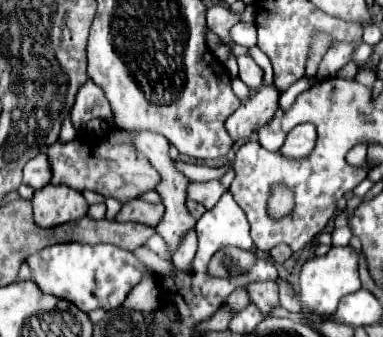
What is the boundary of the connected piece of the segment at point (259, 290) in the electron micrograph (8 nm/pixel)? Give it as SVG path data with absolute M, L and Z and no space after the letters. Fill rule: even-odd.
M264 281L264 283L250 283L248 285L248 293L252 303L256 303L256 307L268 315L274 307L280 305L278 299L278 285L276 281Z

